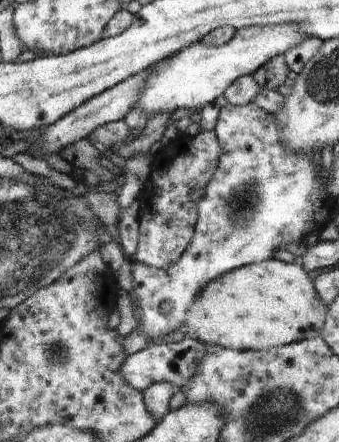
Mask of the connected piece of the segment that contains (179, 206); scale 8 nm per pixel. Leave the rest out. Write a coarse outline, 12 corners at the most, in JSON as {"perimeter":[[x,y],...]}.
{"perimeter":[[180,134],[140,193],[135,261],[166,270],[194,239],[222,155]]}

